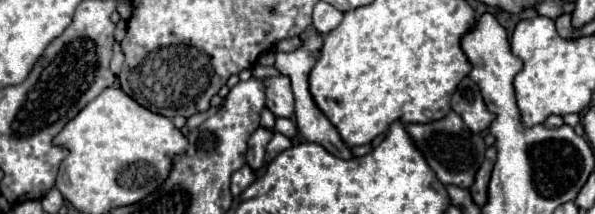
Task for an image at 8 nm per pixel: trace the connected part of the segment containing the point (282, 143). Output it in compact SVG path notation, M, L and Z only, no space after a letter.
M274 133L274 137L270 139L270 143L268 143L268 147L266 147L266 161L270 163L280 151L284 151L284 149L288 149L288 147L292 147L290 139L288 139L286 135L282 135L282 133Z

